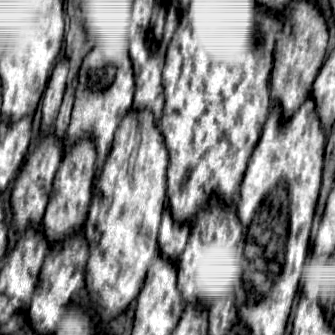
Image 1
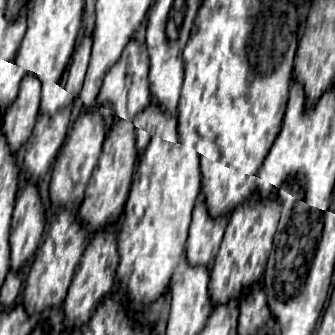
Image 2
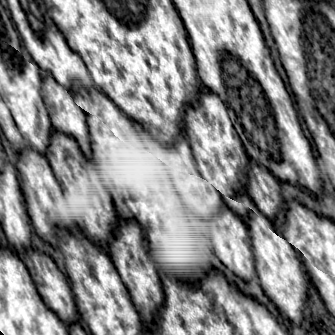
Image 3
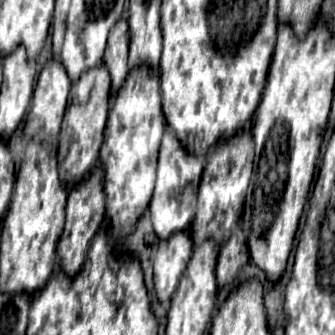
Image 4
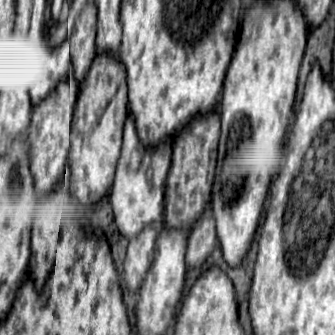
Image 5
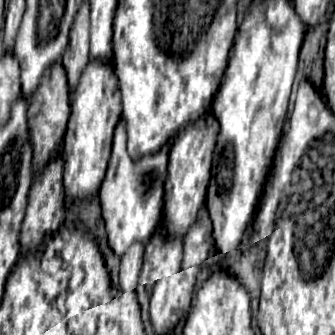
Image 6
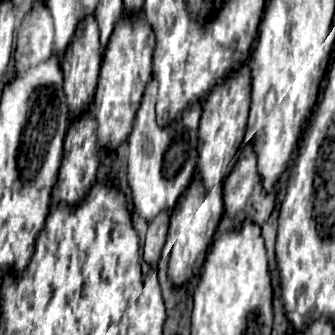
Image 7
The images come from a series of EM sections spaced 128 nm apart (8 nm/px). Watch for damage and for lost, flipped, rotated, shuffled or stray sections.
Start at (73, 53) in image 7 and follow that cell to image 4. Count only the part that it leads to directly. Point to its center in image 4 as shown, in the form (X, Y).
(88, 108)

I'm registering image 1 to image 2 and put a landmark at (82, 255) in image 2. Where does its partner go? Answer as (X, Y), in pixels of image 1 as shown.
(47, 245)

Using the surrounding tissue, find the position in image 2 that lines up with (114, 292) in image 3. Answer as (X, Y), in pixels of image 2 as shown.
(69, 252)

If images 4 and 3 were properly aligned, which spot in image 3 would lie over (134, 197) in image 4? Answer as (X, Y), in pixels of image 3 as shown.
(154, 201)

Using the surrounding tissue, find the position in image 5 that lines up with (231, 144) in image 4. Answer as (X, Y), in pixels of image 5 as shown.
(199, 145)

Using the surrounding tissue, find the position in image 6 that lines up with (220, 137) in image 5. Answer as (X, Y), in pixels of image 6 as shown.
(216, 160)

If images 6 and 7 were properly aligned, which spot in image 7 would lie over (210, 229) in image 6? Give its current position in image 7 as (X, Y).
(254, 187)

